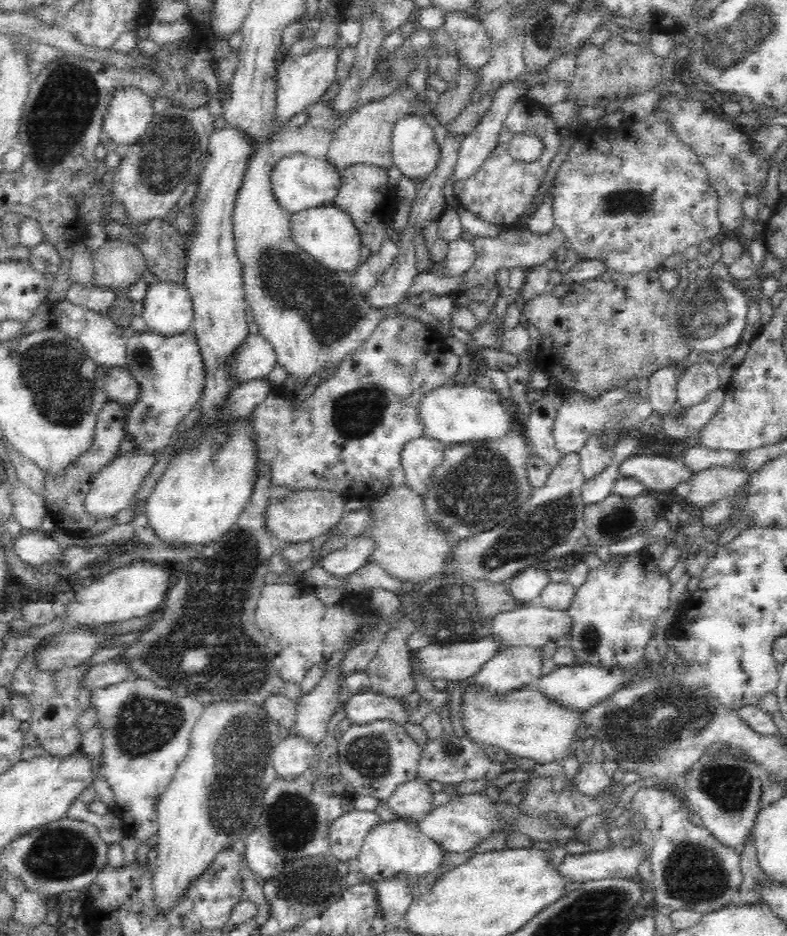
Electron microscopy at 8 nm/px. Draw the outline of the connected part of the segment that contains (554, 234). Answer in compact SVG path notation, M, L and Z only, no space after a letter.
M556 227L546 233L533 233L530 229L523 233L519 229L513 229L500 232L496 238L478 238L478 236L474 236L473 242L474 249L477 252L477 259L475 265L464 273L465 280L460 291L464 292L464 289L473 287L483 287L491 290L497 282L498 270L503 266L508 269L520 266L527 270L542 265L567 240L567 236Z

